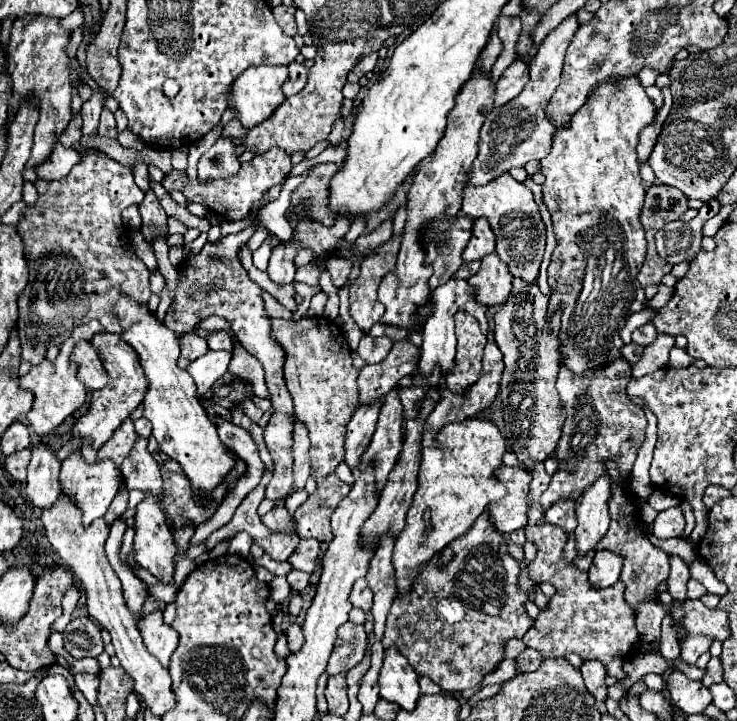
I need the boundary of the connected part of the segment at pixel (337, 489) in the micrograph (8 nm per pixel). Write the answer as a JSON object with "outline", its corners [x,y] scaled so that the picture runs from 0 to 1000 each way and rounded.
{"outline":[[[455,655],[452,660],[441,660],[441,666],[430,666],[430,680],[398,713],[400,738],[408,746],[430,746],[438,755],[446,755],[446,749],[452,749],[446,727],[449,713],[474,680],[476,674],[460,666]]]}

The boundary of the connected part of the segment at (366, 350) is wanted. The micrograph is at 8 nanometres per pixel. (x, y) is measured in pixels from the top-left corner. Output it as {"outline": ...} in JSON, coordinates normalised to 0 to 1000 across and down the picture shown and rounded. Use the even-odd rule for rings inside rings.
{"outline":[[[493,466],[487,474],[487,494],[495,497],[498,502],[517,502],[533,481],[533,472],[525,466],[506,469],[506,466]]]}

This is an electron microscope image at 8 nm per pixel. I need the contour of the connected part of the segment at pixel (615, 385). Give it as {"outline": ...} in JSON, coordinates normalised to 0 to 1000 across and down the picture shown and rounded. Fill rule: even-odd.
{"outline":[[[837,499],[818,513],[796,516],[791,521],[780,521],[767,508],[761,508],[756,541],[769,580],[753,627],[753,635],[758,638],[758,652],[750,657],[745,677],[734,688],[737,705],[745,705],[753,693],[764,688],[783,691],[796,674],[810,666],[810,660],[824,657],[821,638],[837,641],[843,660],[851,669],[862,641],[862,624],[867,624],[867,619],[872,616],[878,594],[875,571],[862,563],[848,544],[853,524],[856,505],[851,499]]]}

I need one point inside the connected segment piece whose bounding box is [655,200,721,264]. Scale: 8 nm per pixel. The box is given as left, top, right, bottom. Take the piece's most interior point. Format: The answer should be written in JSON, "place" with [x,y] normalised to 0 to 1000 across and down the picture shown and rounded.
{"place":[921,334]}

